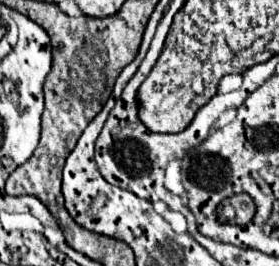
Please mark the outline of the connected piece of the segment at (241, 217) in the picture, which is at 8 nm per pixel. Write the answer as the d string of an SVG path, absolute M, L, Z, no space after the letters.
M237 193L237 195L231 195L227 199L229 205L235 207L235 219L231 223L237 223L237 225L247 225L253 215L255 215L255 205L253 205L253 199L247 195L247 193Z

